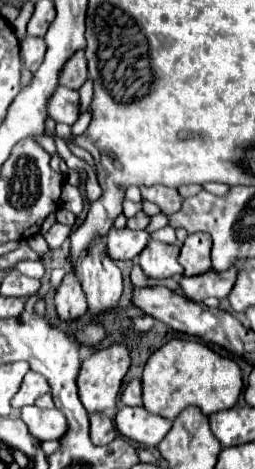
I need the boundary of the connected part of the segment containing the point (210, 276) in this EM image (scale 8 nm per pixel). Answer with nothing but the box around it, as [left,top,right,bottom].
[179,267,235,301]

